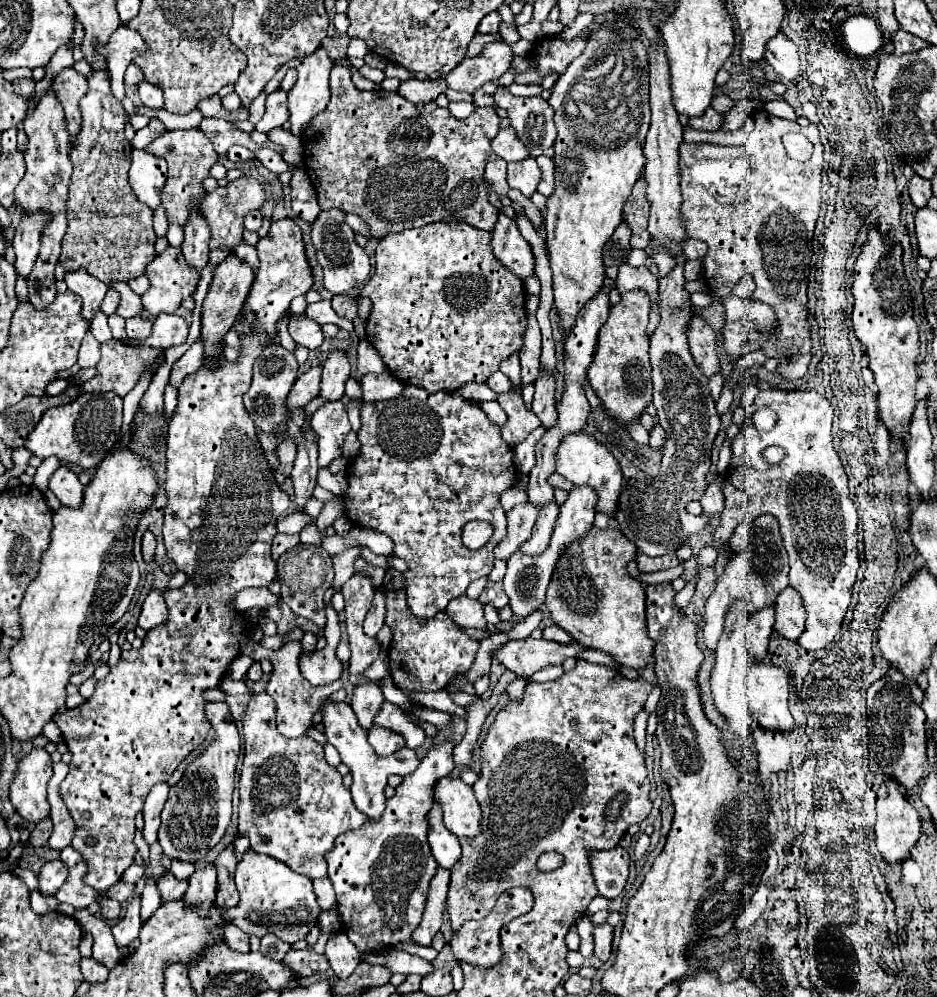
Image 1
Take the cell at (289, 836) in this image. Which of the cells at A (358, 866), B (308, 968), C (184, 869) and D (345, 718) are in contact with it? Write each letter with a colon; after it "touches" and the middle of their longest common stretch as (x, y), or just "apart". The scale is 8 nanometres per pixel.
A: touches (335, 842)
B: apart
C: apart
D: touches (356, 806)

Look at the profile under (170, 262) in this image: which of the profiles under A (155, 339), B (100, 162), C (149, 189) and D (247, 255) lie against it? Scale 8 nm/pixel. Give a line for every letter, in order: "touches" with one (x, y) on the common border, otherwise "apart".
A: touches (163, 313)
B: touches (148, 263)
C: apart
D: apart

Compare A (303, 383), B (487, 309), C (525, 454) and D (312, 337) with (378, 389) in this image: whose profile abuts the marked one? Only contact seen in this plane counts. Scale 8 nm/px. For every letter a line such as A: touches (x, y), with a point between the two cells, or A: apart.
A: apart
B: touches (395, 378)
C: apart
D: apart

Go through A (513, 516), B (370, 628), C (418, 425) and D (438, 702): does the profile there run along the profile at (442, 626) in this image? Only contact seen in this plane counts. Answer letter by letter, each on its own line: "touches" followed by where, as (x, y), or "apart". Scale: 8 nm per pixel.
A: apart
B: touches (384, 606)
C: touches (416, 615)
D: touches (425, 691)

